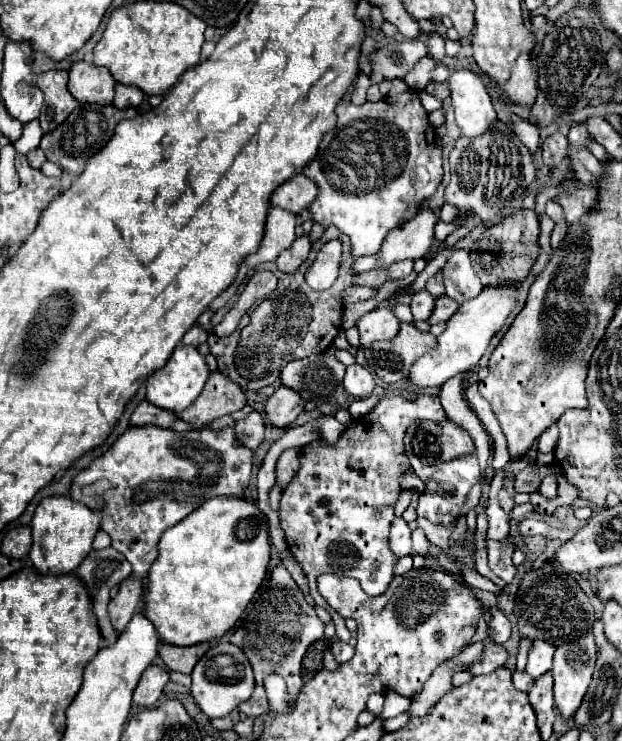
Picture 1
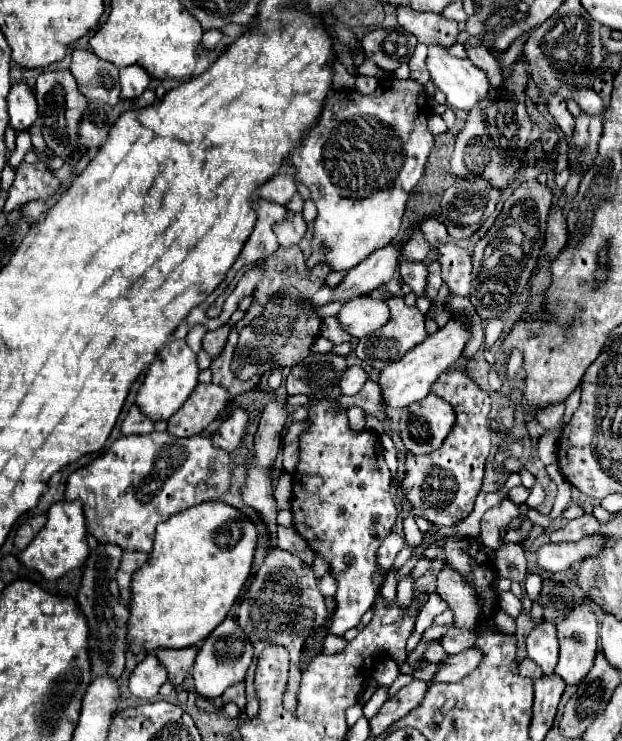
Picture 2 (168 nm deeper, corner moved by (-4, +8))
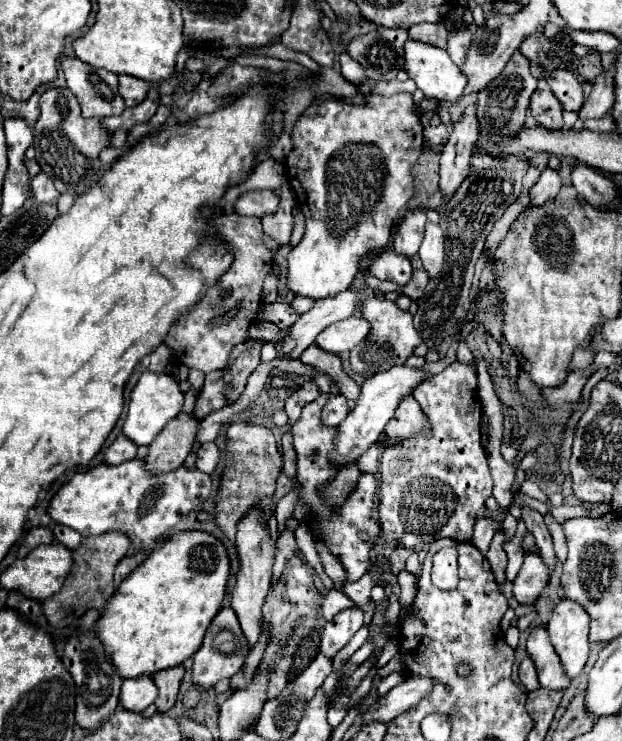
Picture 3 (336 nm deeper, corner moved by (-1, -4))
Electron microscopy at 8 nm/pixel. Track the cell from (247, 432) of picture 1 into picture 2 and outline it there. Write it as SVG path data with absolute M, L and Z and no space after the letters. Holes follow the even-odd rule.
M237 408L231 412L231 416L227 420L223 420L223 424L219 426L219 434L213 434L213 442L217 448L223 448L225 452L233 452L245 436L245 428L247 428L247 412L243 408Z

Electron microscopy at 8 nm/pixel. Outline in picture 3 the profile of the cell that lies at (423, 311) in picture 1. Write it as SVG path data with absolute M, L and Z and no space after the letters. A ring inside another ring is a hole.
M386 248L370 264L370 274L380 280L392 280L398 286L406 286L412 280L412 266L406 256L400 256L392 248Z

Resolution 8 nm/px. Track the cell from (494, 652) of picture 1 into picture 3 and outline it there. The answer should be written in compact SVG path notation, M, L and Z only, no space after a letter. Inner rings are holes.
M420 676L408 678L404 684L394 686L386 696L382 696L376 704L372 704L368 708L368 712L364 714L364 722L368 722L368 720L390 722L390 720L394 720L396 716L414 708L422 698L426 698L432 692L434 684L436 682L432 678L420 678Z

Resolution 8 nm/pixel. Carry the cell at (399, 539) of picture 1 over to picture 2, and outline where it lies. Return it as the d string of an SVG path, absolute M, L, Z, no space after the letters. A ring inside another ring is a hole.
M391 532L391 534L383 540L383 544L381 544L379 550L377 550L377 564L379 564L379 568L381 568L383 572L387 572L387 570L391 568L395 556L399 554L399 550L401 550L403 546L405 546L405 540L403 540L399 534L395 534L395 532Z

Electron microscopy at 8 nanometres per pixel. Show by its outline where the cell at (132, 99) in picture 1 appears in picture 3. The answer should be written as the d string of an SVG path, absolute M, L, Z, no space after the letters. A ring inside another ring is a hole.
M118 76L118 82L120 82L118 86L120 96L124 98L124 104L128 108L140 104L150 88L150 84L144 84L144 80L132 80L132 76Z

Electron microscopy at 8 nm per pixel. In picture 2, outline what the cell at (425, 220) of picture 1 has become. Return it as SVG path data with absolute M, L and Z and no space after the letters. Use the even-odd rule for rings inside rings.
M387 244L385 248L379 248L373 252L367 260L357 264L355 268L347 270L339 286L335 288L333 302L347 302L351 298L371 294L379 286L387 284L397 270L397 258L399 258L399 248L393 244Z

